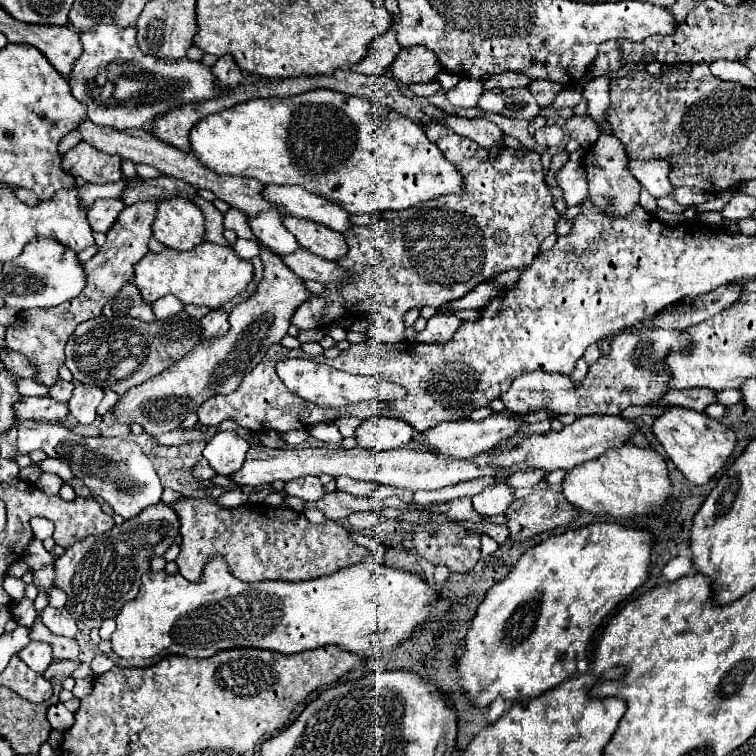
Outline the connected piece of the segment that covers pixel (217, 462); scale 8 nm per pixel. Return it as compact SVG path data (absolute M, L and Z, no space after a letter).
M218 432L204 448L204 458L216 470L216 474L230 476L238 472L246 460L250 444L236 432Z

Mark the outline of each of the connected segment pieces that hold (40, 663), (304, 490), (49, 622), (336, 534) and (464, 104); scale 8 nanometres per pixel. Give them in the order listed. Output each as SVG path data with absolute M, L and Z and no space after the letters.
M30 642L24 650L20 650L18 656L36 672L44 672L54 660L52 646L48 642Z
M300 478L298 482L288 482L286 484L286 494L298 496L306 502L316 502L316 500L324 498L328 492L318 478Z
M46 606L40 614L42 624L56 636L66 636L66 638L74 638L74 634L78 632L76 622L70 618L70 614L64 608L52 608Z
M182 498L172 502L170 508L180 520L182 536L176 566L190 582L198 582L204 566L216 556L222 556L230 574L242 582L314 580L354 566L368 556L368 548L356 546L342 524L332 520L310 524L302 512L290 508L272 508L262 502L224 508L212 498Z
M460 78L460 82L444 94L450 100L450 104L456 108L474 108L482 94L482 82L472 78Z

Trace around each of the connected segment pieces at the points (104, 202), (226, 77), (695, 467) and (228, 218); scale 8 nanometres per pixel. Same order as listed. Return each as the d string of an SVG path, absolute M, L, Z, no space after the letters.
M100 198L100 200L96 200L88 210L90 228L94 232L106 232L114 224L114 220L116 220L116 216L122 208L124 208L124 202L120 198Z
M230 54L218 58L218 62L212 66L212 72L218 78L220 86L238 86L242 82L242 78L244 78L242 70L238 68L236 60Z
M678 408L664 412L652 424L652 432L662 442L666 454L672 458L678 470L692 482L692 484L708 484L718 470L722 470L724 462L730 458L736 446L736 434L718 420L712 420L708 414L700 414L694 410Z
M232 208L228 214L224 214L224 228L234 230L238 238L252 238L254 240L254 234L252 234L252 230L248 226L246 216L236 208Z

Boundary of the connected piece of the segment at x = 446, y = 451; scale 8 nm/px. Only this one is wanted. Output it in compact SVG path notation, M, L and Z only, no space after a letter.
M492 414L486 420L474 422L474 420L454 420L454 422L442 422L426 432L422 432L418 438L410 440L410 448L422 448L426 452L432 452L436 456L448 456L454 460L464 460L464 458L474 458L490 448L494 448L500 440L510 438L516 434L516 430L520 428L520 424L514 418L508 418L504 414Z

